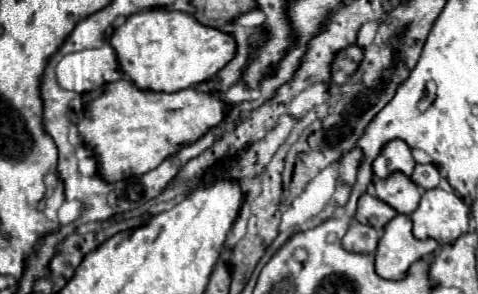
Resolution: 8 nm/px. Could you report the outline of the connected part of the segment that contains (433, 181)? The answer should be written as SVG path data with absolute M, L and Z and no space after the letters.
M417 164L411 174L411 180L425 190L435 188L439 184L439 172L433 164Z

